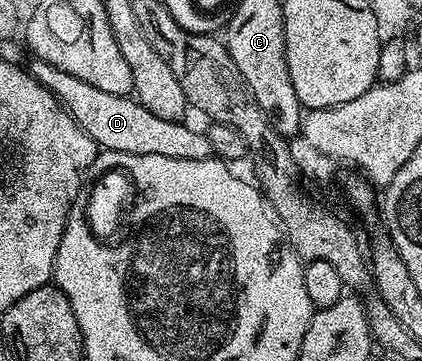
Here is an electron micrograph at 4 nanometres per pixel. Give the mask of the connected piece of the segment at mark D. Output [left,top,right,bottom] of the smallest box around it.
[30,60,213,160]

